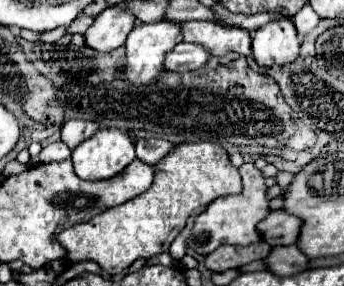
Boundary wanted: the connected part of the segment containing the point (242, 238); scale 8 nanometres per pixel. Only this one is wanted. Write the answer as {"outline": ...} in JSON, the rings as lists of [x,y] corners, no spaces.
{"outline":[[[247,161],[239,167],[241,177],[243,177],[243,193],[235,197],[221,197],[215,199],[197,219],[191,231],[189,245],[195,253],[199,255],[209,255],[213,253],[219,245],[253,245],[261,241],[261,233],[257,233],[257,223],[263,221],[269,215],[269,203],[271,199],[267,197],[267,181],[263,173],[255,167],[253,161]]]}

